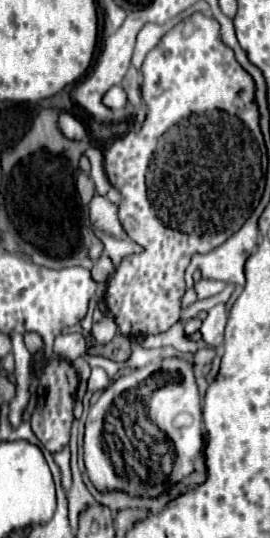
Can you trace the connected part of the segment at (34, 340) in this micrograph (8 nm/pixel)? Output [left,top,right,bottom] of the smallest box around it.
[25,332,43,354]

